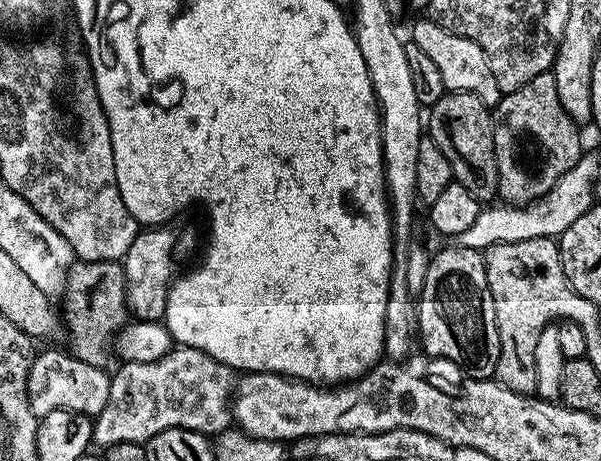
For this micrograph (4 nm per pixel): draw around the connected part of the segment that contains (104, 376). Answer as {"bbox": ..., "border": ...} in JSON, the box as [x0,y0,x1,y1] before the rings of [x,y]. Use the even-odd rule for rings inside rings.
{"bbox":[25,350,111,417],"border":[[[68,350],[45,351],[42,355],[40,352],[33,356],[25,392],[31,409],[38,417],[59,409],[96,417],[107,405],[111,391],[110,378],[110,372],[106,368],[87,365],[87,361],[79,361]]]}

